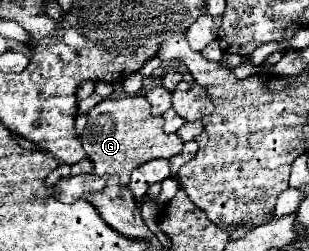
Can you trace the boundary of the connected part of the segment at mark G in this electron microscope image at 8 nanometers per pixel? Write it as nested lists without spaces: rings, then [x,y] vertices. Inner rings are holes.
[[[141,94],[99,102],[87,114],[87,128],[81,136],[81,144],[93,162],[93,172],[97,176],[117,174],[121,186],[129,184],[129,176],[137,166],[155,158],[171,158],[183,150],[183,140],[177,134],[165,134],[163,118],[151,114],[147,98]]]

